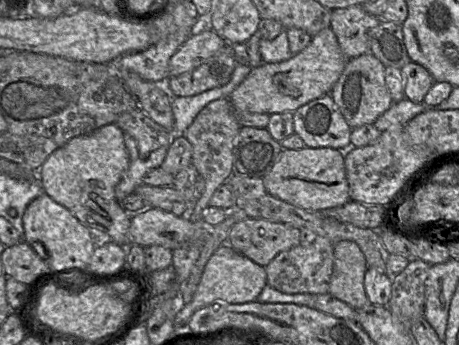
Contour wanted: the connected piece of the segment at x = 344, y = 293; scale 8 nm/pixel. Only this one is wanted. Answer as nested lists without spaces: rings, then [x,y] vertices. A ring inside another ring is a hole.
[[[343,240],[334,244],[334,265],[328,293],[354,309],[371,304],[364,288],[366,270],[365,256],[355,242]]]

